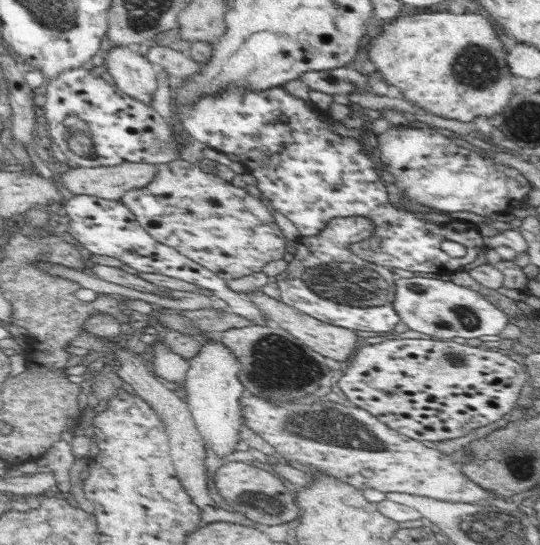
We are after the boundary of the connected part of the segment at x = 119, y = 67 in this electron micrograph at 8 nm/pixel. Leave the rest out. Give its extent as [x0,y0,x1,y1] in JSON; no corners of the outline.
[102,45,158,105]

